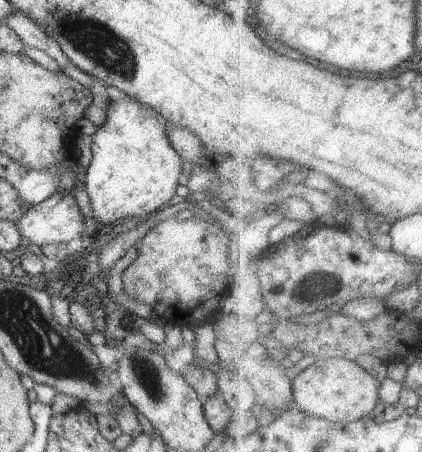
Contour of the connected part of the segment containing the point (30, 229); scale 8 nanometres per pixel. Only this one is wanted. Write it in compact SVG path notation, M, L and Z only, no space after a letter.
M58 191L40 204L32 205L23 217L17 219L16 224L20 229L22 239L26 238L30 244L42 246L48 243L68 244L70 240L83 240L87 222L88 218L82 215L76 199L70 193Z

